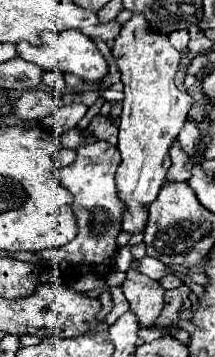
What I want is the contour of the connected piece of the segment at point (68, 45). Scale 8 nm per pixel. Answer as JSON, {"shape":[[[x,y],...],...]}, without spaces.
{"shape":[[[65,31],[59,35],[49,35],[43,39],[43,45],[35,47],[35,45],[27,45],[27,43],[17,43],[17,53],[19,57],[41,65],[45,71],[59,71],[59,73],[71,73],[81,77],[83,81],[89,83],[99,83],[107,77],[109,73],[109,65],[105,61],[105,57],[101,55],[101,51],[97,49],[97,45],[83,33],[79,31]]]}

